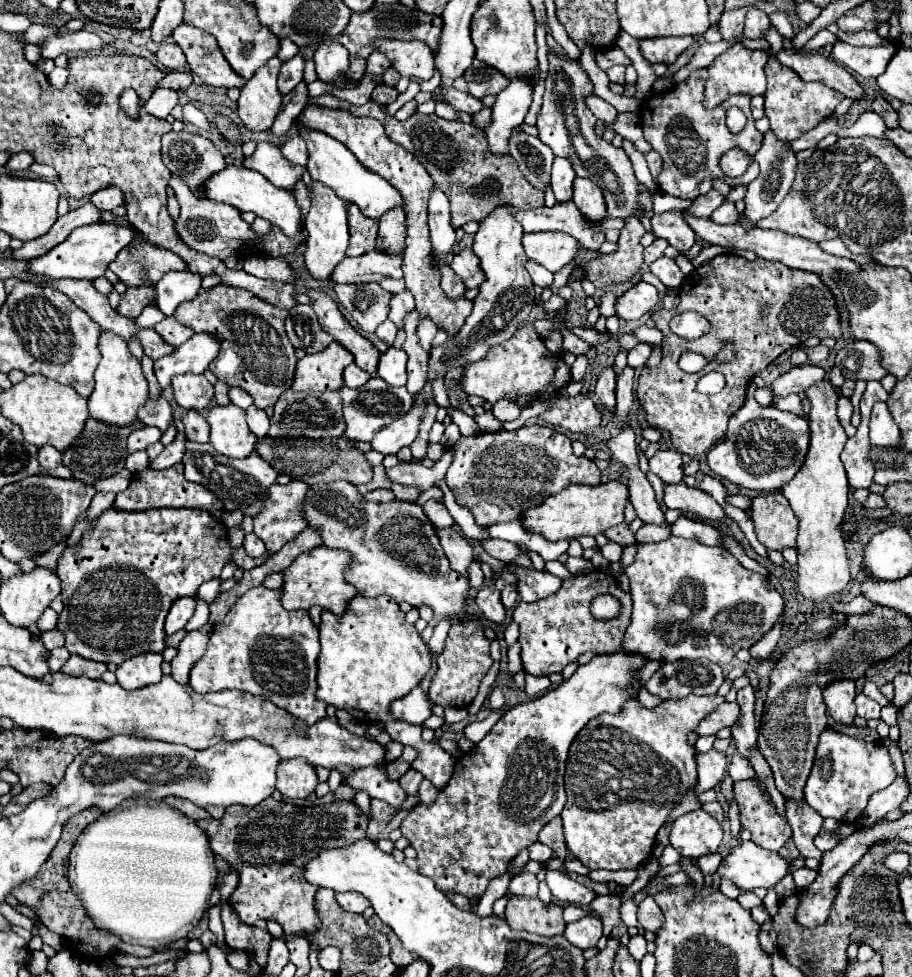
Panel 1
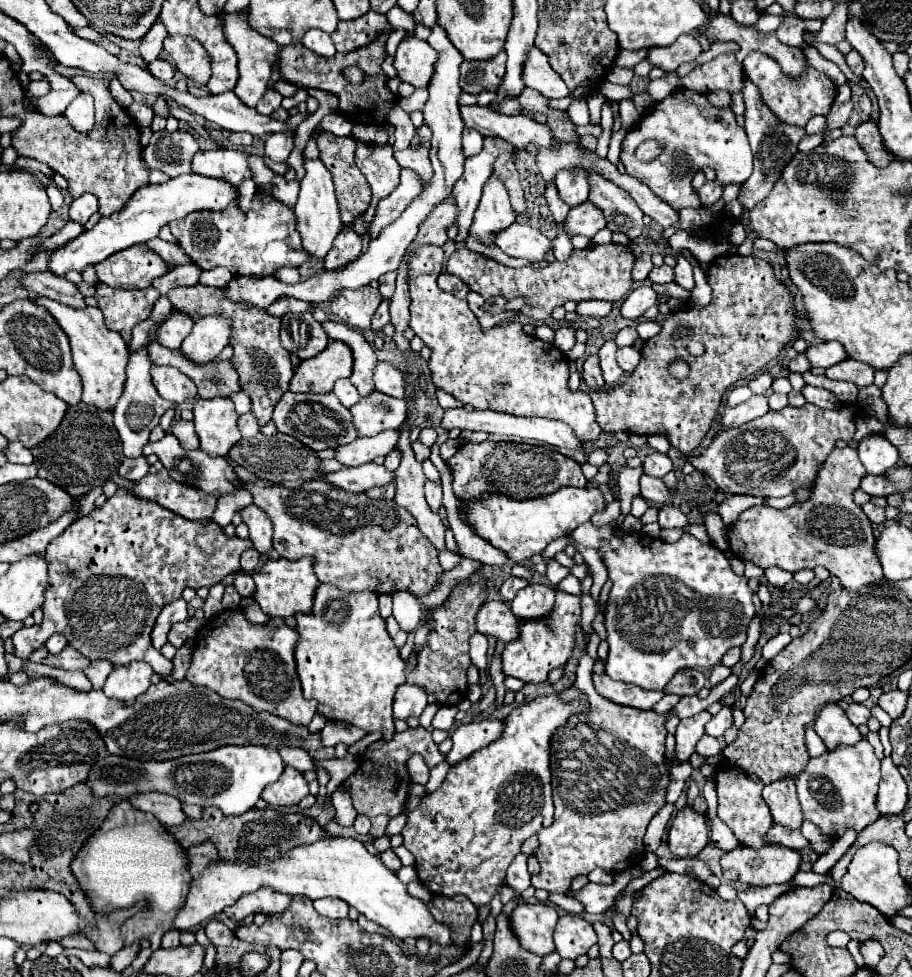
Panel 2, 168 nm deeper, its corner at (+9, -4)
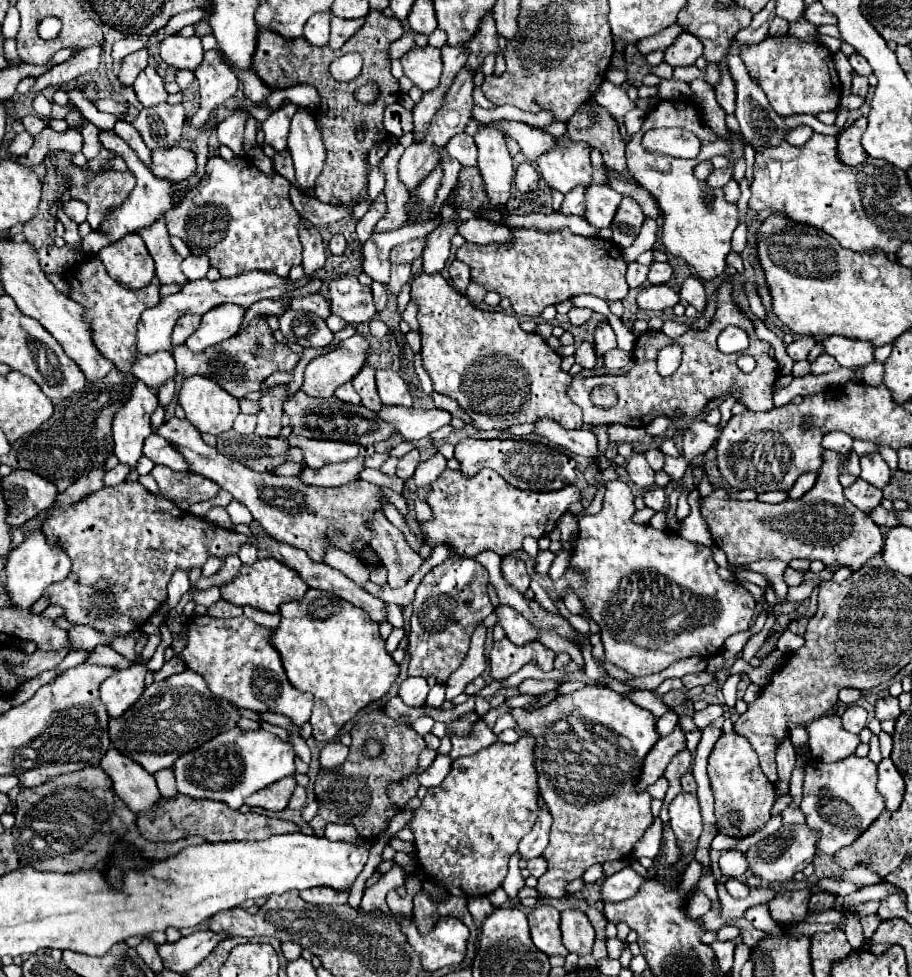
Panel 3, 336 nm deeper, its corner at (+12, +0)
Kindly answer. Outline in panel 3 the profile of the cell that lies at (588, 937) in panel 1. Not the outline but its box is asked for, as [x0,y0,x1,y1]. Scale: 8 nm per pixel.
[560,909,594,955]

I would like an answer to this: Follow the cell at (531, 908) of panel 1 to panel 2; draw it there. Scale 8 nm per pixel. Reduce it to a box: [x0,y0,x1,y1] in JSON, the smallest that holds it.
[511,903,557,955]

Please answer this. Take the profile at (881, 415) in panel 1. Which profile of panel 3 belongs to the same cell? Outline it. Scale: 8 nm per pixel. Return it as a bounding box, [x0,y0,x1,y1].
[860,453,890,489]

